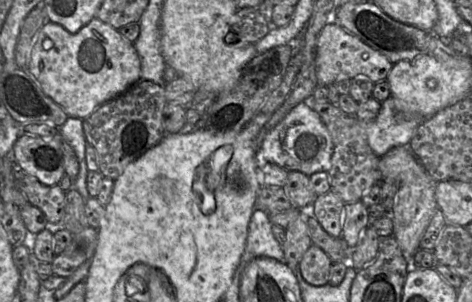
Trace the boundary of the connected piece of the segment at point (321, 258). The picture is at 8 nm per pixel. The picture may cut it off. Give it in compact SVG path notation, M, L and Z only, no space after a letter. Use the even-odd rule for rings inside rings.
M311 245L304 253L297 269L308 284L324 286L329 284L332 264L322 249Z

